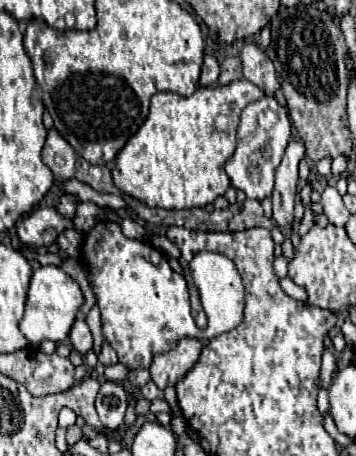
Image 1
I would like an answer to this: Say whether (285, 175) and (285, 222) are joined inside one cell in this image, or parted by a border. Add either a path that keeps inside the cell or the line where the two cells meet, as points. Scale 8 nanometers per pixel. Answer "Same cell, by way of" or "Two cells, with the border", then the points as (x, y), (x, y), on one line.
Same cell, by way of (288, 199)

